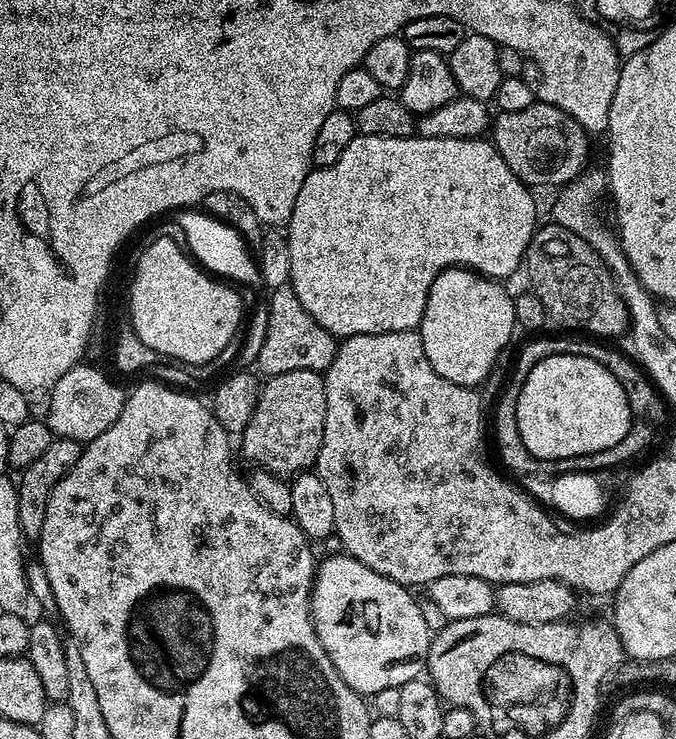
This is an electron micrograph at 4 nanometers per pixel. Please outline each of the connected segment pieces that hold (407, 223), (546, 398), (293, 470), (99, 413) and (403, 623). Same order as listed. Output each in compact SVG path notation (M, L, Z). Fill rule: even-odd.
M357 134L350 142L350 146L346 146L342 158L338 158L338 162L334 162L334 166L313 167L312 171L308 173L306 182L300 184L298 198L292 201L292 216L286 225L286 235L290 246L290 283L294 294L298 294L298 302L302 302L302 306L306 306L306 314L310 314L310 318L314 318L314 322L318 322L318 326L322 326L330 335L337 338L361 336L362 334L382 334L383 332L411 332L419 329L422 314L426 310L426 298L430 294L430 286L434 286L434 278L438 274L442 274L448 268L471 268L473 272L478 272L482 276L505 278L504 276L510 275L519 264L521 267L525 263L532 235L538 227L536 200L532 197L532 192L533 189L522 183L514 174L514 170L510 170L510 166L506 166L506 158L502 158L500 151L488 138L450 138L449 136L446 138L426 138L418 135L407 136L406 138L386 138L385 136L361 136Z
M554 354L550 358L542 358L542 362L526 374L522 394L518 394L516 399L516 429L526 450L540 460L561 460L610 450L610 446L618 446L618 442L626 438L633 423L634 413L618 378L614 378L606 366L594 362L594 358L578 354Z
M290 370L263 381L254 414L239 437L240 448L257 469L273 476L291 478L315 465L325 426L326 386L323 375L314 370Z
M88 362L75 364L47 393L48 416L46 423L53 437L61 436L87 442L98 438L106 426L110 426L122 414L125 389L120 389L110 377L96 368L91 368Z
M339 554L319 561L312 582L312 625L322 650L334 664L334 670L359 696L371 698L378 690L401 688L406 682L417 679L425 671L433 632L426 626L420 613L420 600L412 597L407 587L358 562L353 556Z

